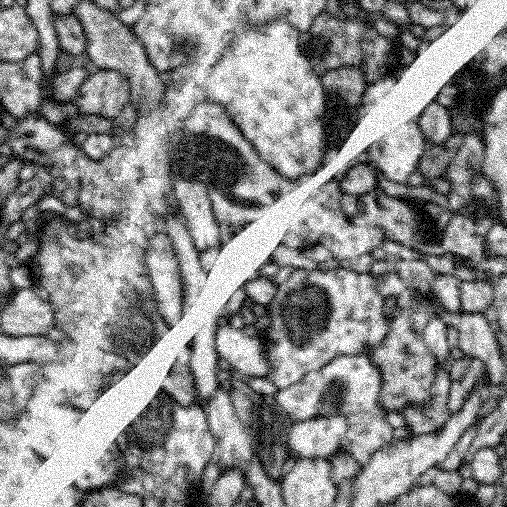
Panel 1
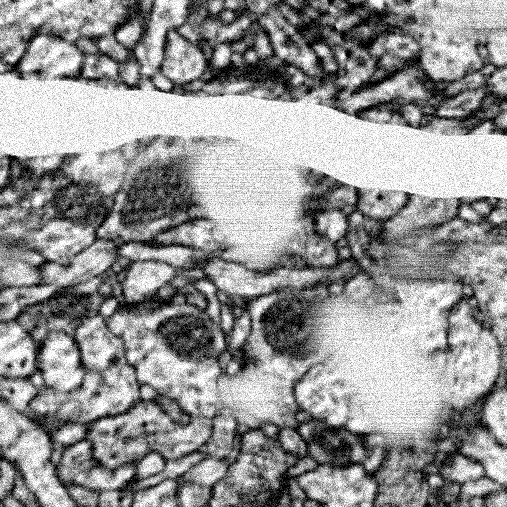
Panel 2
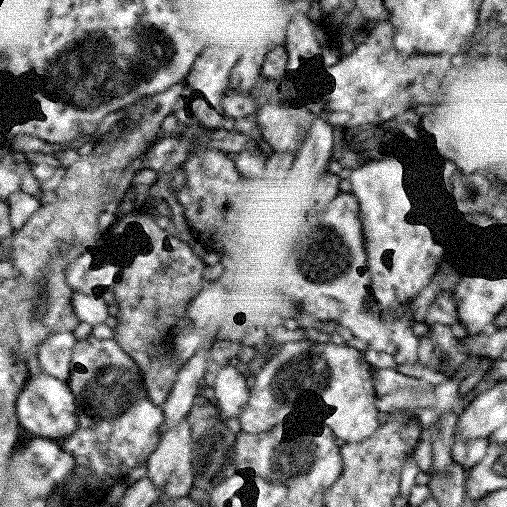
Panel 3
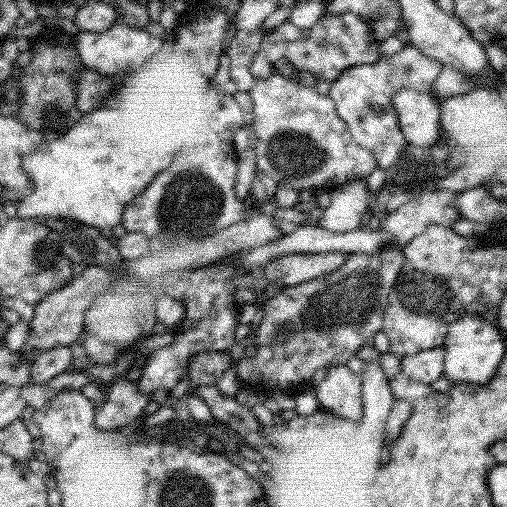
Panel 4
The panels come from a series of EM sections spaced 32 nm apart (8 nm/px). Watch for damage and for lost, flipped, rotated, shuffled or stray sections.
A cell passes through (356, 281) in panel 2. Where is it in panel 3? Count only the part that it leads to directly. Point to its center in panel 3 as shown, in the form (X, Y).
(327, 190)

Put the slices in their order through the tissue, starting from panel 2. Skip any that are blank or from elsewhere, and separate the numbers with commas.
2, 4, 1, 3

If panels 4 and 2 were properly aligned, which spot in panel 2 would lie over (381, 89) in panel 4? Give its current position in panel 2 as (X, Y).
(87, 392)

